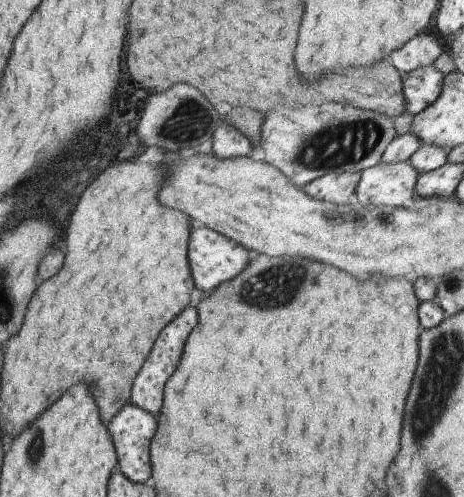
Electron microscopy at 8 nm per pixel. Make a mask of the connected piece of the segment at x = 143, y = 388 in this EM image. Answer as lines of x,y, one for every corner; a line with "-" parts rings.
187,307
185,311
181,311
181,315
177,315
177,319
173,319
157,337
149,357
145,359
141,371
137,373
135,381
133,381
133,387
131,387
131,403
149,411
149,413
159,413
159,407
161,407
161,389
163,389
163,383
167,381
167,377
175,371
177,363
179,363
179,357
181,357
181,351
183,351
183,345
185,345
185,339
187,335
191,333
191,329
195,327
197,323
197,313
195,309

